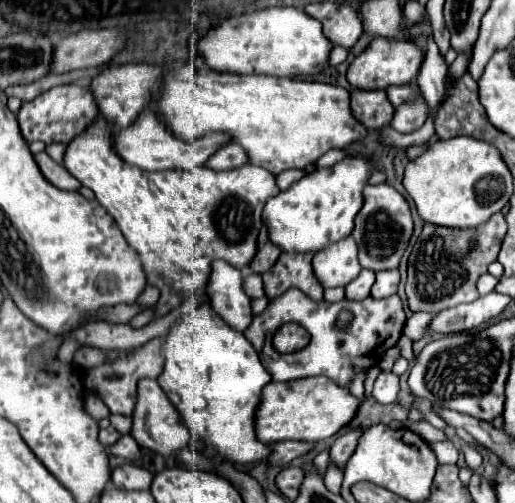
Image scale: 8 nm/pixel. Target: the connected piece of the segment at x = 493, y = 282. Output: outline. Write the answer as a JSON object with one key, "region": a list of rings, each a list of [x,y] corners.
{"region":[[[487,272],[487,274],[483,274],[483,276],[479,278],[479,282],[477,282],[477,290],[479,290],[479,294],[481,294],[481,296],[485,296],[485,294],[493,292],[493,290],[495,290],[495,286],[497,286],[497,278],[495,278],[495,276],[491,276],[489,272]]]}

